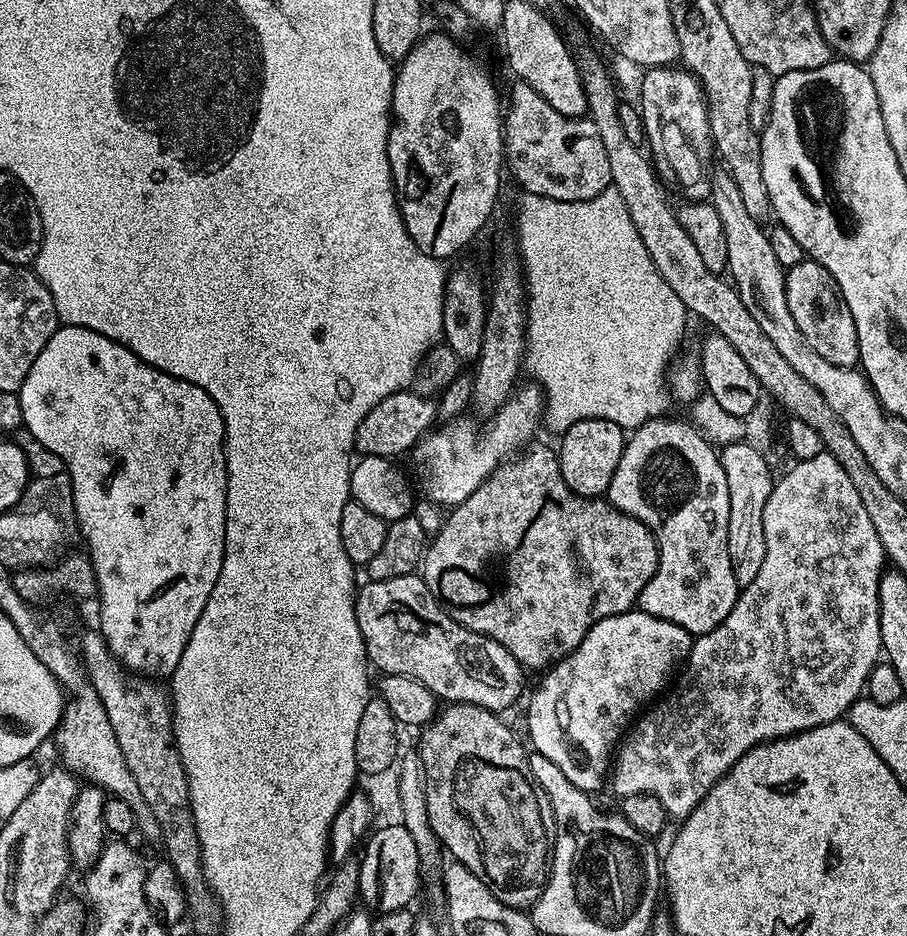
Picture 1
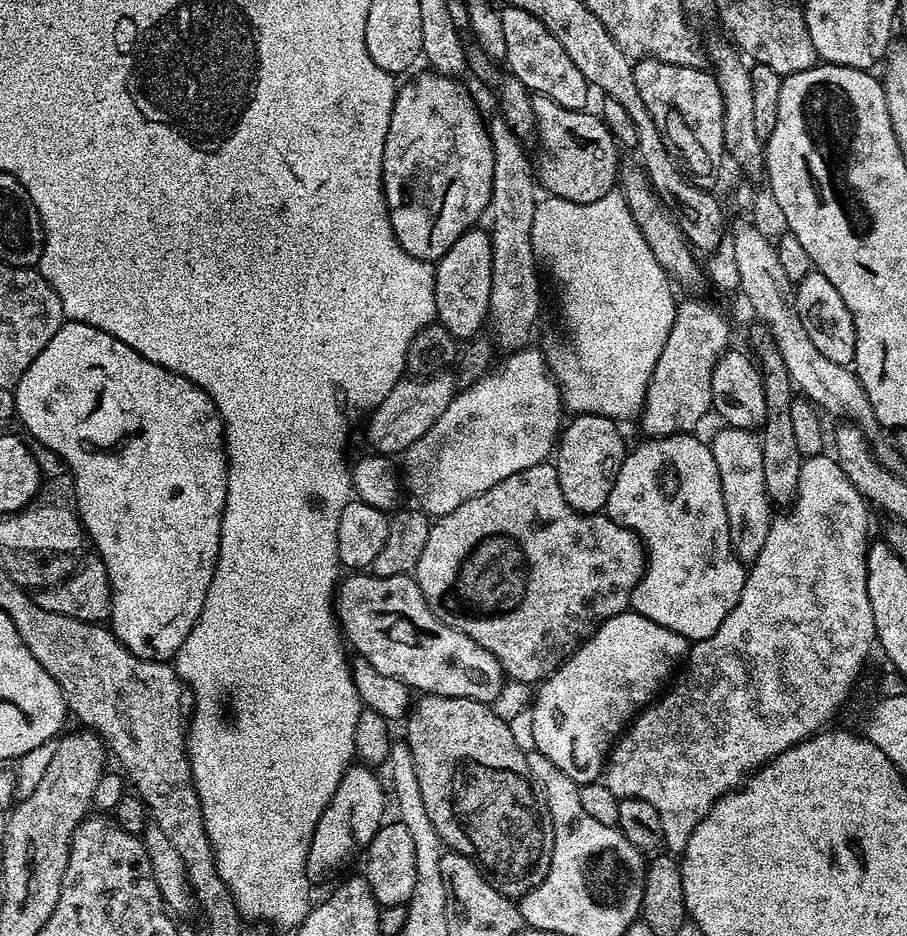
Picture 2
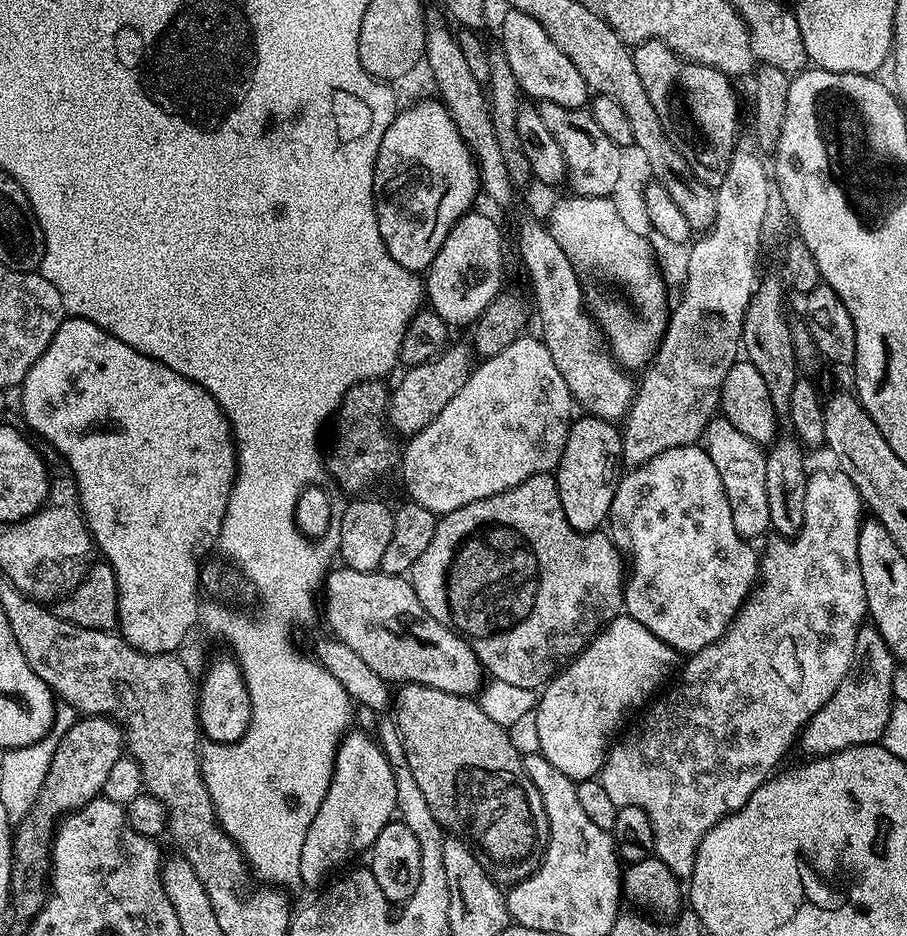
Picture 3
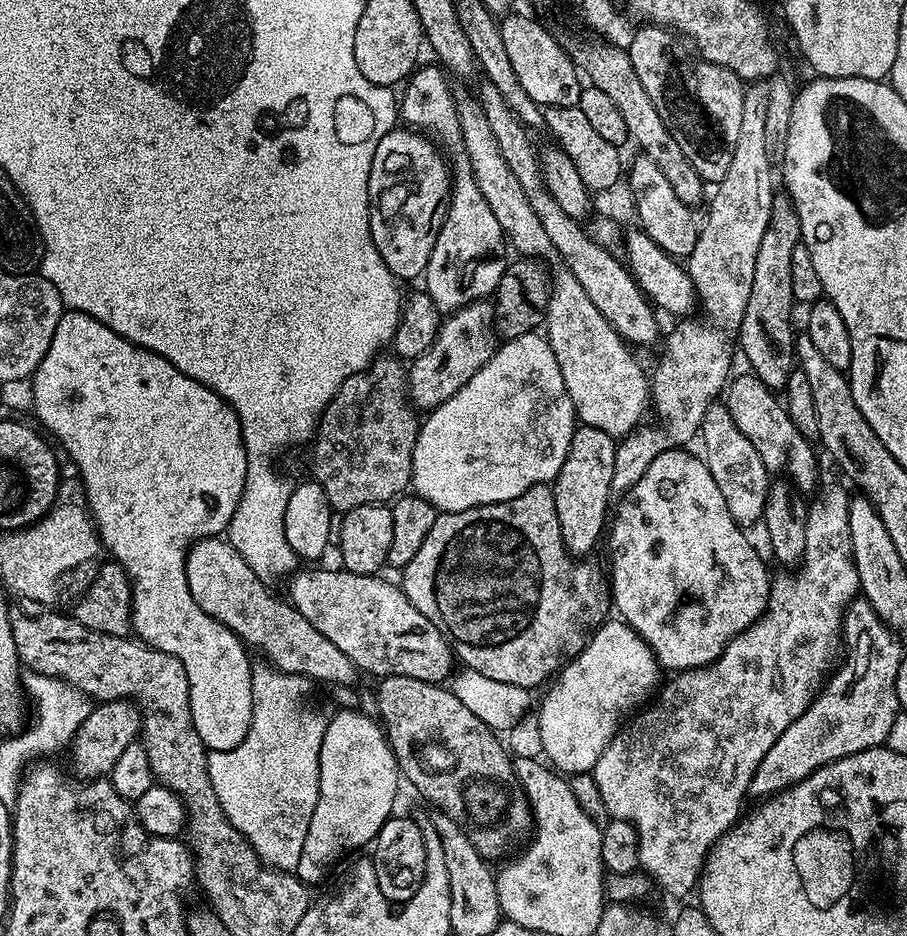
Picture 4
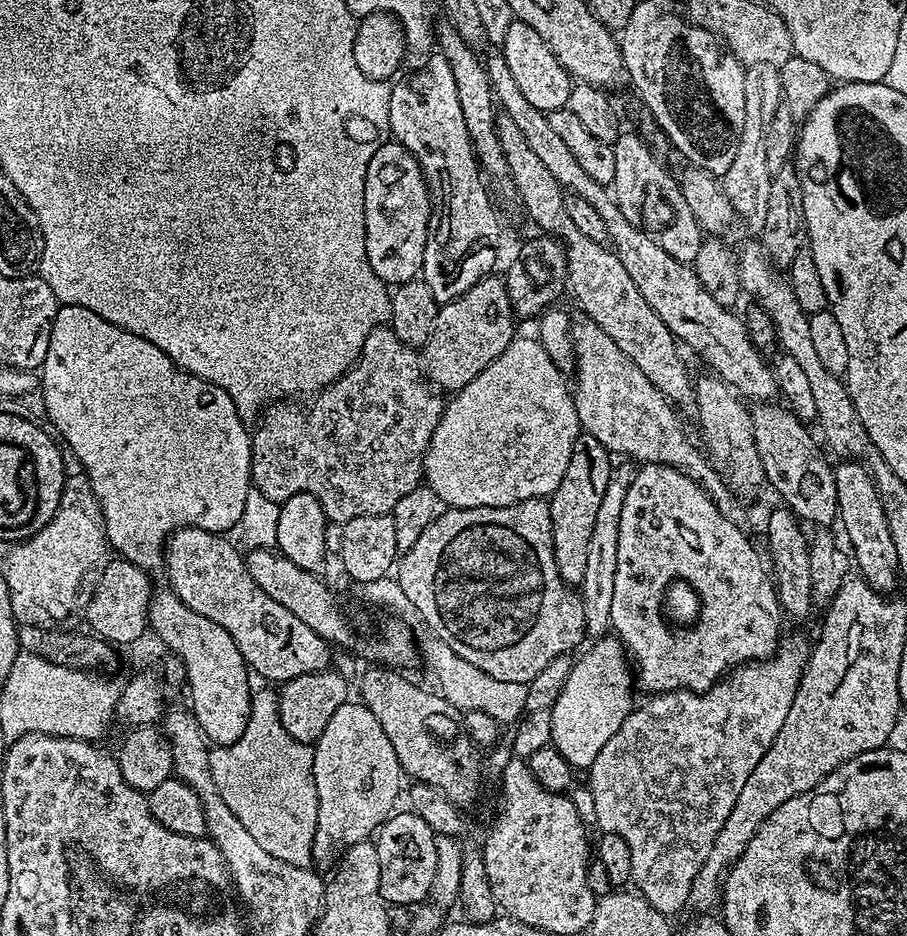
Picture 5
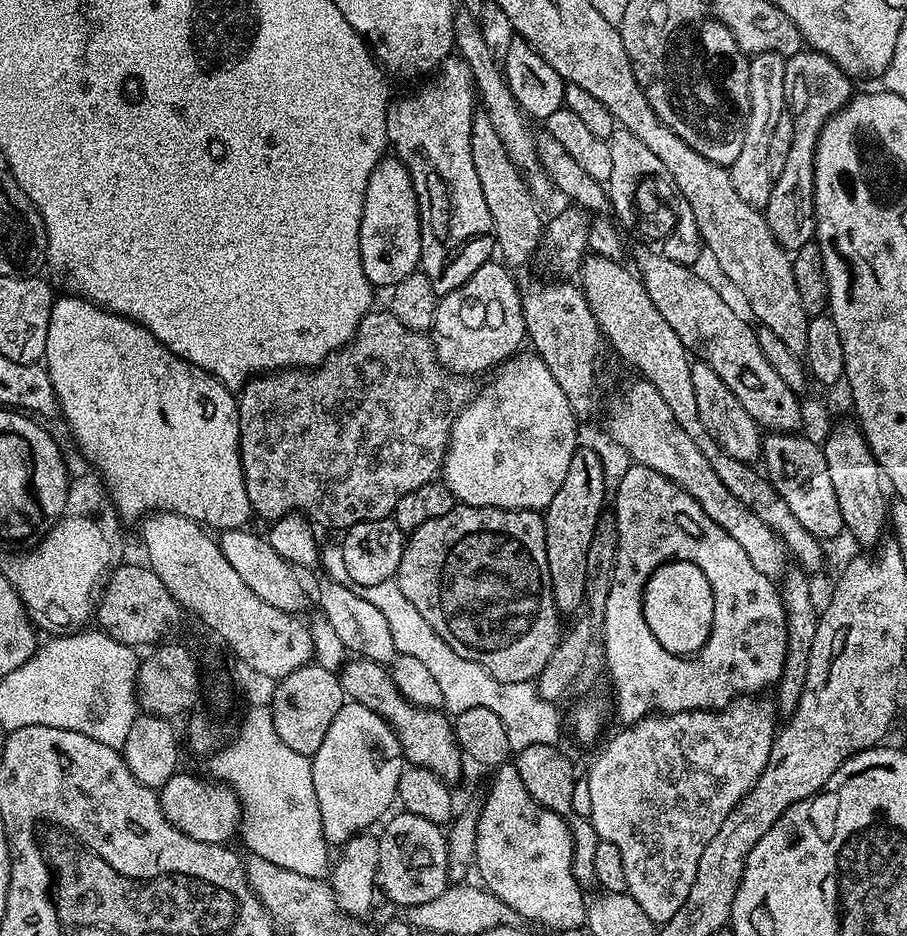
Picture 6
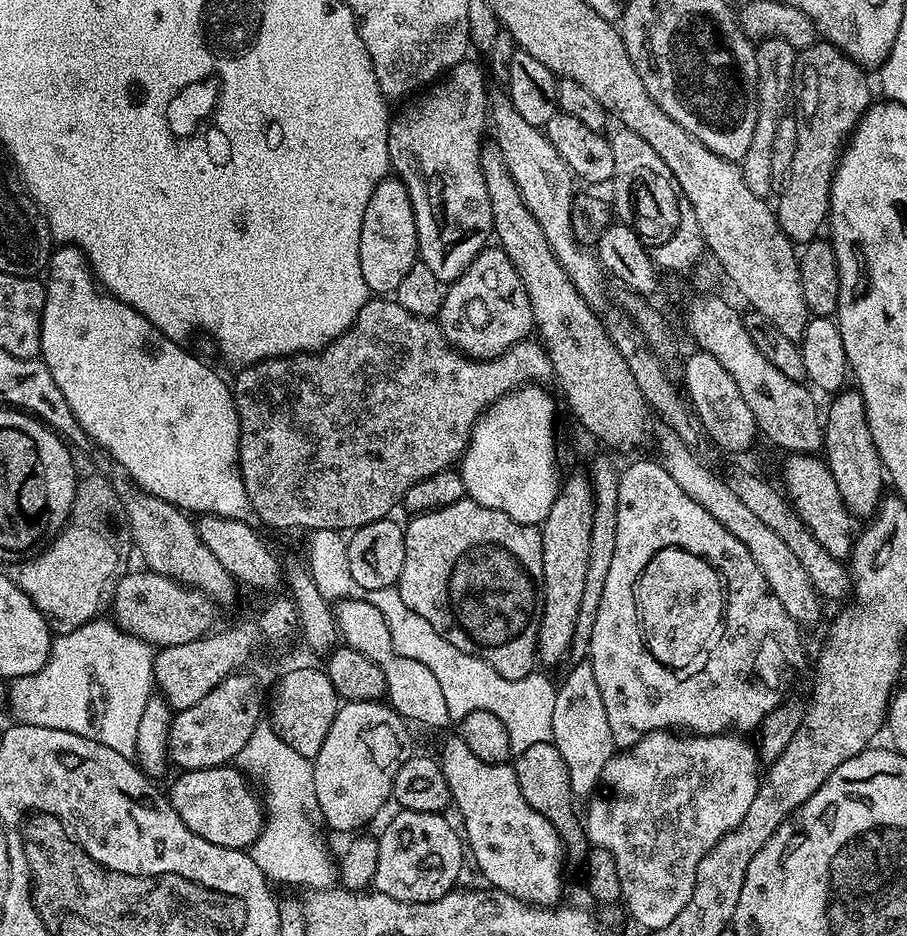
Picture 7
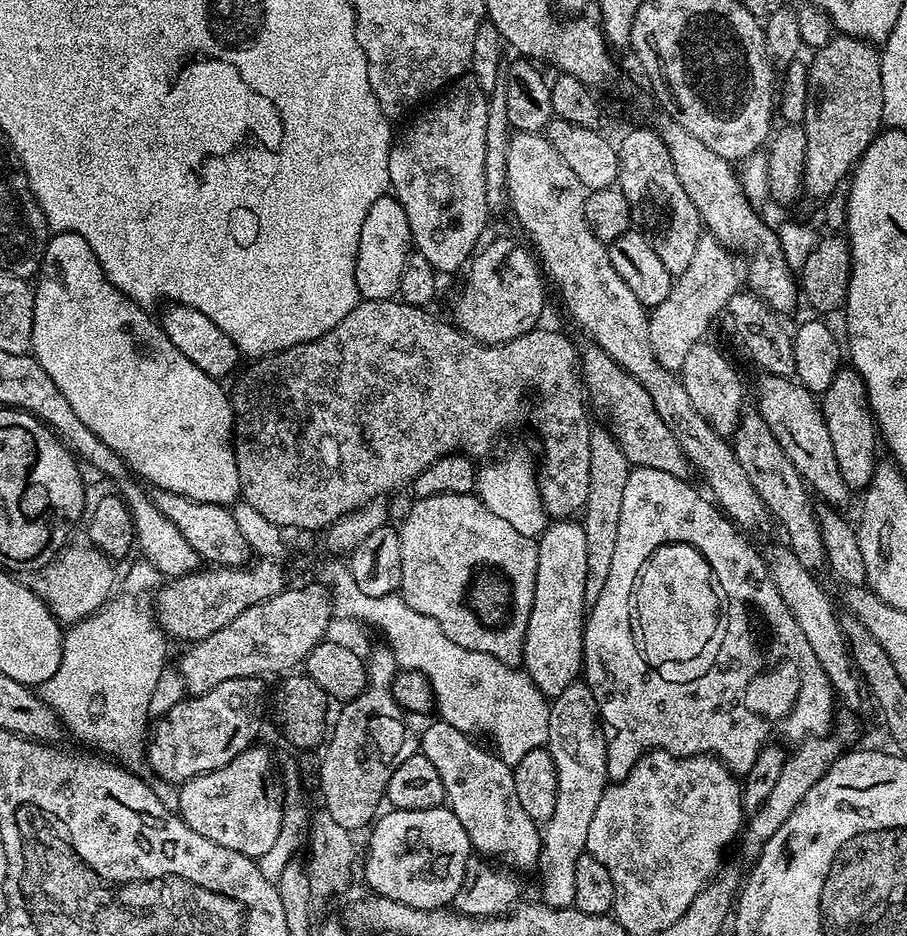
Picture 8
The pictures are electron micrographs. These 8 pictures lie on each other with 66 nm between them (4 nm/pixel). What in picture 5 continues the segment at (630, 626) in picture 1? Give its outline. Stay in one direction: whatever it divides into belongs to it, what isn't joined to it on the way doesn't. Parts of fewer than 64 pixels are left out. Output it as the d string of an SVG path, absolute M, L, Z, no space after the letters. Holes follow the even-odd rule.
M609 634L603 640L595 641L591 647L592 649L581 660L577 659L573 663L569 677L566 678L566 684L550 711L551 747L556 748L558 754L569 763L573 770L591 769L594 758L598 758L598 754L602 751L602 746L606 746L606 742L610 742L610 738L618 734L622 722L632 713L634 707L634 701L632 701L634 668L624 645L615 635Z

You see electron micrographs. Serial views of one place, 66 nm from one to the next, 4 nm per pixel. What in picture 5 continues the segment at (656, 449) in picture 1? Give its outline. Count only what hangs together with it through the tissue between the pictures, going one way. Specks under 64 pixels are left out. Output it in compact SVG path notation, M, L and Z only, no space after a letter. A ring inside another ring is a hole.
M645 463L641 468L644 469L642 469L641 472L639 469L639 471L637 471L635 475L633 475L632 481L630 482L630 486L626 490L626 502L622 502L622 522L620 525L618 525L618 574L614 574L614 606L610 606L610 614L612 615L611 627L614 629L615 635L618 637L621 644L624 645L626 642L630 642L630 647L628 648L634 648L634 650L626 651L629 657L631 657L631 659L634 661L634 672L635 675L638 677L639 687L641 684L641 686L644 687L646 691L648 691L648 694L674 692L677 690L687 690L690 692L699 693L705 692L706 689L713 688L714 685L716 685L716 681L721 679L721 677L723 677L725 673L727 673L729 670L745 662L759 662L762 660L766 660L768 659L768 657L774 656L776 654L776 649L782 639L782 633L780 633L780 620L782 621L782 609L780 606L780 599L776 597L776 586L773 577L770 575L769 569L766 567L765 561L762 559L762 556L762 561L760 561L760 556L758 553L756 553L755 546L752 545L746 537L744 537L744 532L742 529L740 529L741 525L737 523L737 521L731 520L730 518L726 518L725 516L723 516L718 510L718 506L714 503L714 501L712 501L712 499L709 498L707 492L705 492L704 489L701 488L695 480L689 478L684 472L680 472L678 469L671 468L670 466L666 466L665 464ZM670 578L684 578L684 580L690 580L690 582L692 582L692 584L684 584L684 590L682 590L682 610L678 608L678 602L676 602L676 600L678 600L678 596L676 596L676 594L678 594L678 592L676 592L676 586L668 584L668 582L674 582L674 580L670 580ZM634 586L654 586L654 592L656 592L656 594L654 594L654 598L656 598L656 600L654 600L652 604L656 604L656 606L642 606L642 608L644 608L644 614L642 614L642 616L644 616L644 618L648 618L648 620L652 622L652 614L650 614L650 610L648 610L648 608L654 608L654 612L656 612L656 608L660 608L660 618L662 618L662 624L666 626L666 630L664 630L664 632L668 634L668 642L660 642L660 644L658 644L658 642L656 642L656 644L652 644L652 642L644 642L644 644L650 644L650 646L654 646L654 648L638 648L638 644L634 646L634 636L638 636L638 634L634 634L634 632L638 632L638 606L634 606L634 602L630 602L630 600L634 600ZM624 616L630 616L630 620L634 620L634 626L636 626L636 630L634 630L634 632L630 630L630 628L632 628L632 624L628 626L628 624L624 622Z

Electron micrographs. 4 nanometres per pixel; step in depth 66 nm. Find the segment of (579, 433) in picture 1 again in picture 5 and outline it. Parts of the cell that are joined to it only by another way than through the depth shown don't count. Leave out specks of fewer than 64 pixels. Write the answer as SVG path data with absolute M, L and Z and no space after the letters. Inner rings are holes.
M581 434L574 442L566 474L563 475L562 482L558 483L558 488L551 494L550 518L554 560L560 577L570 586L579 586L586 574L586 553L590 533L594 530L598 505L606 494L606 482L610 482L613 467L614 460L608 448L602 446L598 438Z

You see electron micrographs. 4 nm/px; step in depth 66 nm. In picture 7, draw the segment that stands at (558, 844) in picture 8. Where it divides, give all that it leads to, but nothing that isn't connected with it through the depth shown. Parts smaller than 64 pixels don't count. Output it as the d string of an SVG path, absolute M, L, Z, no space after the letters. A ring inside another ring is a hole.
M585 658L571 665L572 670L563 682L557 685L553 721L551 722L551 742L558 748L562 760L568 767L570 786L575 797L589 797L601 783L604 768L617 751L610 729L606 706L599 693L594 677L594 666Z

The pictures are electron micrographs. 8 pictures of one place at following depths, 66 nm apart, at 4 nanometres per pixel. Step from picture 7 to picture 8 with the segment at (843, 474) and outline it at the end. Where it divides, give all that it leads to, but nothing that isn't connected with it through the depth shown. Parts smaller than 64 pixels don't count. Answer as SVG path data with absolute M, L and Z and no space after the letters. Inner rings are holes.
M841 366L834 374L834 382L822 394L822 407L826 418L826 430L830 430L830 443L834 446L834 458L838 458L838 468L842 470L842 478L848 484L849 489L863 490L872 481L872 475L876 473L878 455L876 456L876 440L878 444L878 429L876 420L872 417L872 407L868 401L866 382L856 373L851 366Z

